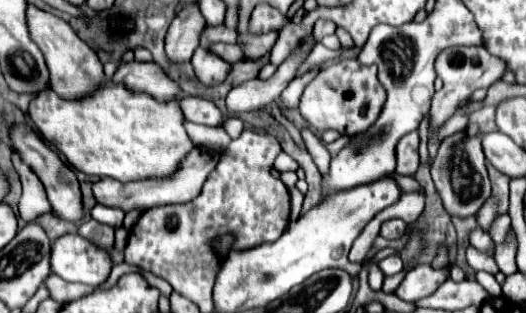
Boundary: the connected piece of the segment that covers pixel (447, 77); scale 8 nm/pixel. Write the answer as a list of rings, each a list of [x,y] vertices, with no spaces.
[[[447,47],[439,53],[439,59],[435,59],[435,71],[437,71],[437,77],[443,81],[443,89],[437,91],[433,95],[433,101],[431,101],[431,127],[435,125],[441,125],[443,121],[447,121],[457,105],[471,97],[471,93],[475,89],[487,89],[491,87],[495,81],[501,79],[501,75],[505,73],[505,63],[503,59],[487,53],[487,49],[483,47]]]

